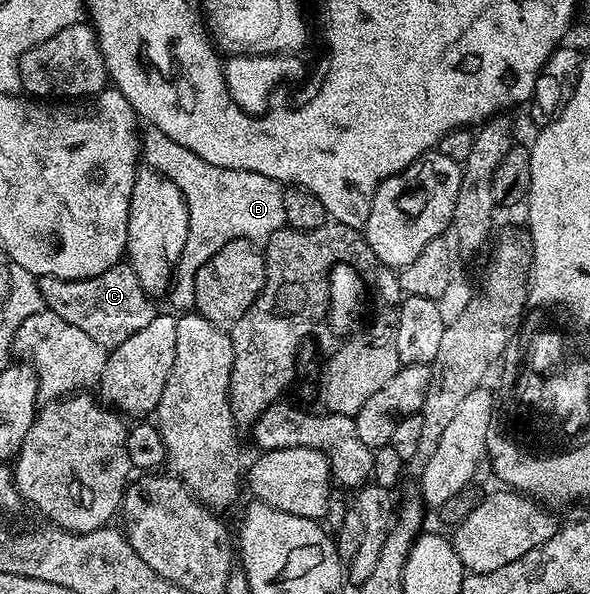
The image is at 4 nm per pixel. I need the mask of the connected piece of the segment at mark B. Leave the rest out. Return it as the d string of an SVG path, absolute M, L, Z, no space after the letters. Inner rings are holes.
M147 128L141 134L141 158L146 165L152 166L158 174L164 174L183 193L186 200L188 214L193 214L193 230L205 218L205 206L209 202L209 210L225 210L219 206L231 206L231 228L223 238L213 240L197 240L197 232L187 232L185 248L175 266L175 277L169 291L171 298L170 309L175 312L191 312L195 310L195 277L205 264L205 260L212 258L225 244L236 235L246 235L256 244L266 243L273 232L284 229L285 226L285 200L284 187L269 176L261 176L257 172L248 170L234 170L233 168L217 168L217 164L209 164L209 160L201 160L197 152L189 152L189 148L181 148L177 140L169 140L165 132L154 128Z

